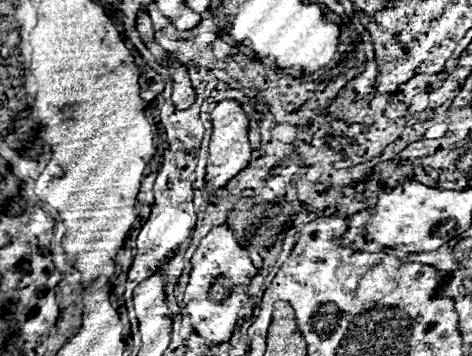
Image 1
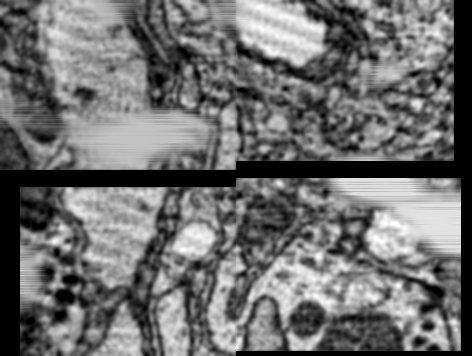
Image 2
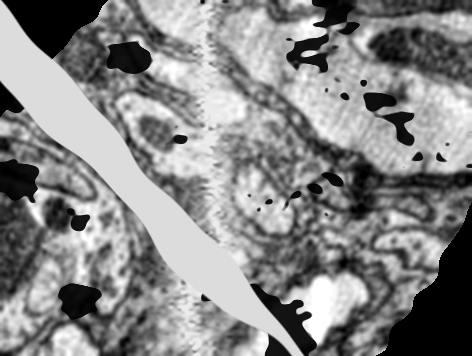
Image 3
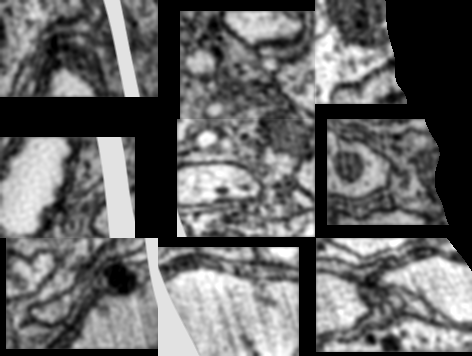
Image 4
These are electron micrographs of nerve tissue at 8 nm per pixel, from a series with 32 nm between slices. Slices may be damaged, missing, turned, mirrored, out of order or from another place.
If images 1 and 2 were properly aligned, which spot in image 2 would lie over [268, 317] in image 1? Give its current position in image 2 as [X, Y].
[247, 314]

